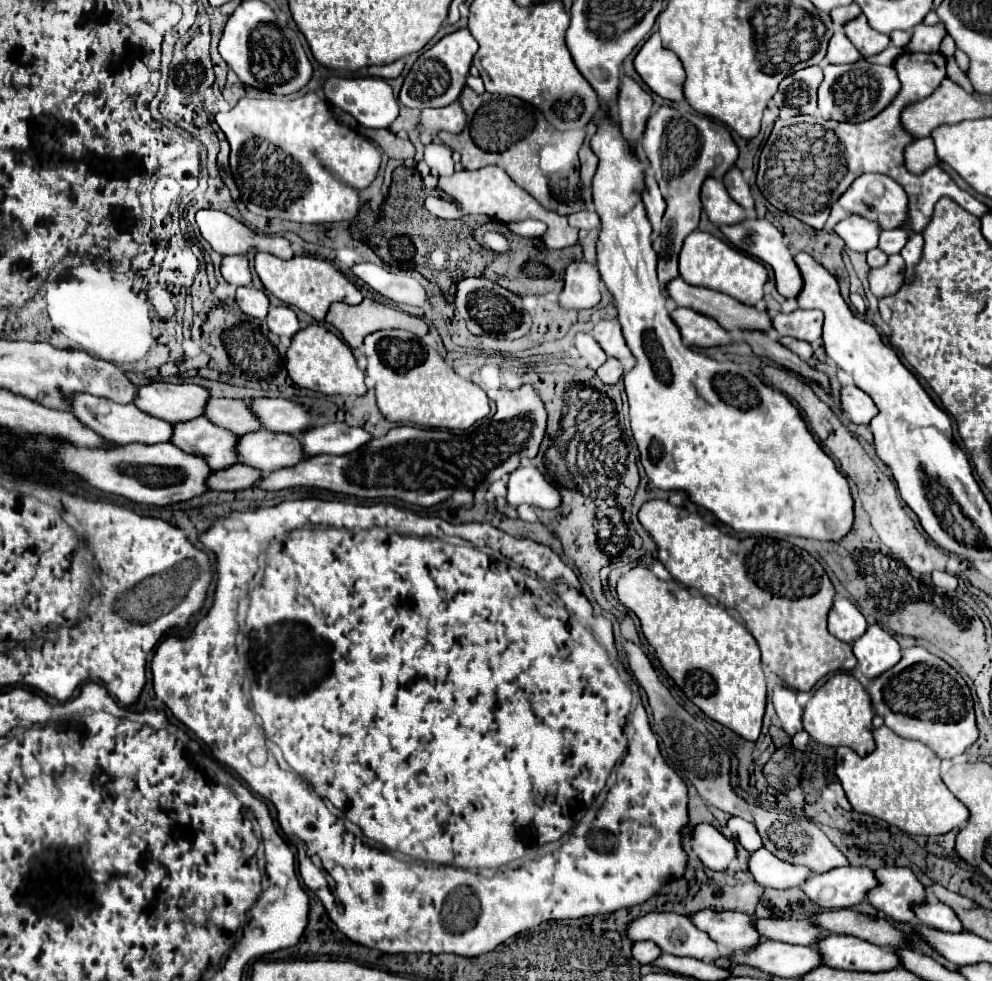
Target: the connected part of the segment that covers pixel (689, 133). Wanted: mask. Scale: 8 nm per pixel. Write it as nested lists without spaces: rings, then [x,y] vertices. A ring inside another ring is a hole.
[[[660,106],[648,120],[646,120],[646,128],[644,128],[644,134],[640,138],[640,148],[644,148],[654,172],[656,172],[656,180],[660,184],[660,190],[664,194],[664,200],[668,204],[666,208],[666,214],[662,218],[662,232],[660,236],[654,240],[654,250],[658,252],[658,280],[660,280],[660,286],[662,290],[666,290],[668,282],[678,278],[678,252],[682,248],[682,242],[684,238],[696,230],[698,226],[698,218],[700,218],[700,210],[702,210],[702,204],[700,204],[700,188],[702,188],[702,182],[706,180],[706,176],[714,176],[714,178],[722,178],[726,174],[726,170],[730,170],[730,166],[734,166],[736,158],[738,158],[738,146],[734,144],[730,132],[716,122],[716,126],[712,128],[710,126],[712,120],[706,118],[706,116],[698,116],[694,112],[680,112],[672,106]]]

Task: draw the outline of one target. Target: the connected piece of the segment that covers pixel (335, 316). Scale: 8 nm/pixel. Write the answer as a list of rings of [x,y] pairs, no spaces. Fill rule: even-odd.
[[[364,298],[360,304],[356,306],[350,306],[350,304],[344,304],[344,302],[334,302],[326,314],[326,322],[332,324],[334,328],[340,330],[342,338],[346,340],[346,344],[350,348],[358,348],[362,346],[362,340],[372,334],[372,332],[378,332],[378,330],[386,330],[386,328],[402,328],[402,330],[408,330],[416,336],[426,336],[428,332],[428,326],[424,324],[424,320],[416,318],[416,316],[410,316],[402,310],[396,310],[396,308],[390,308],[386,304],[380,304],[376,300],[370,300],[370,298]]]

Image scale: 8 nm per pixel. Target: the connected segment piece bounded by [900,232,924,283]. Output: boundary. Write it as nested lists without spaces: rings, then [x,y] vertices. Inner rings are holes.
[[[914,232],[914,234],[910,234],[910,236],[908,236],[908,242],[906,242],[906,246],[902,248],[902,252],[900,252],[900,254],[902,254],[902,258],[906,260],[905,283],[911,282],[912,278],[914,278],[914,266],[916,266],[918,258],[922,256],[922,246],[924,246],[922,236]]]

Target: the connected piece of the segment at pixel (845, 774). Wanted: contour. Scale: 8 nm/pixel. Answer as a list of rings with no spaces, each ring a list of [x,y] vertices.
[[[888,726],[874,730],[874,741],[876,745],[874,752],[864,758],[860,758],[852,748],[846,746],[836,748],[836,776],[848,796],[848,802],[852,804],[852,810],[886,820],[888,824],[898,826],[906,834],[922,834],[922,836],[948,834],[950,830],[966,824],[968,808],[944,786],[940,778],[940,758],[928,746],[916,740],[900,738]]]

